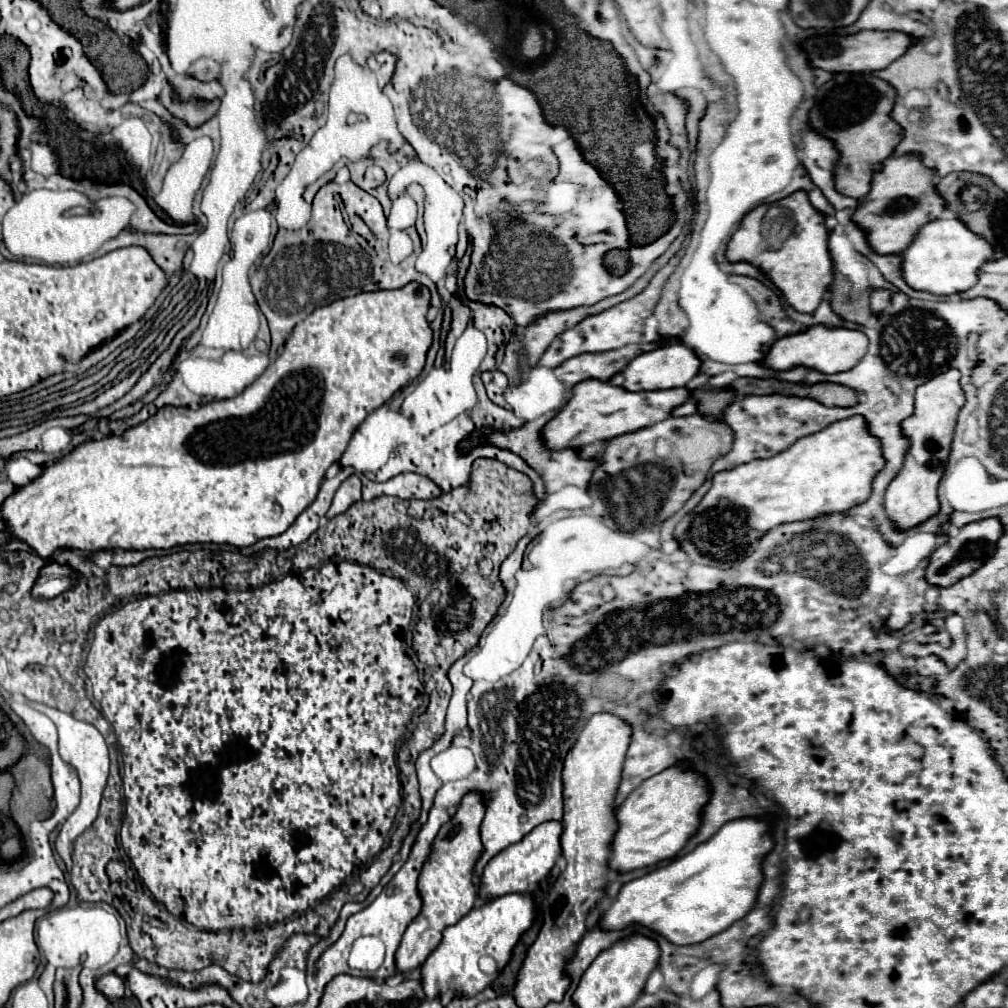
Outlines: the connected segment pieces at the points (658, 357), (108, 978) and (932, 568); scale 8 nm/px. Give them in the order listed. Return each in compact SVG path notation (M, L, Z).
M673 340L647 354L639 354L639 358L629 362L629 366L623 370L625 376L623 388L637 392L637 390L667 390L685 386L695 374L699 374L699 368L701 368L701 358L695 354L695 350L691 350L687 344L679 340Z
M103 974L97 980L97 988L107 996L107 998L121 998L125 992L125 978L117 974Z
M983 518L977 522L965 524L963 528L951 528L949 540L931 554L931 562L927 568L927 582L935 586L951 586L957 580L973 574L995 554L997 542L1003 534L1005 534L1005 528L999 518Z

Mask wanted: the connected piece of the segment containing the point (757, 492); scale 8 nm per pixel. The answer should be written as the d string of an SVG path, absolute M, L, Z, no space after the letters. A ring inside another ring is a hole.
M851 416L847 420L839 420L823 428L821 432L799 438L793 446L771 458L753 460L715 474L713 486L705 494L705 498L697 504L697 508L693 508L693 512L689 512L677 524L675 538L695 564L727 568L735 564L735 560L743 560L751 556L755 550L755 542L767 530L779 524L819 518L823 514L845 512L865 502L871 494L873 478L879 474L879 470L883 470L883 466L885 466L885 458L881 450L881 440L869 432L867 420L863 416Z

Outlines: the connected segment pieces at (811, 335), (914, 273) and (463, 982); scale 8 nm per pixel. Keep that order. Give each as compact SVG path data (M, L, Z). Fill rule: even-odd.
M815 324L807 328L805 332L797 332L785 338L779 338L771 350L767 350L767 358L763 358L765 366L771 366L773 370L787 370L791 366L811 366L819 372L833 374L849 370L863 358L867 352L867 336L861 330L849 330L849 328L827 328L823 324Z
M939 218L925 224L903 254L903 278L915 290L951 296L975 286L985 262L995 260L995 248L979 234L971 232L959 218Z
M511 892L499 898L493 898L485 902L479 908L473 908L469 914L465 914L459 922L447 926L443 930L441 944L429 954L429 958L421 966L421 980L427 990L427 996L445 994L447 990L463 990L467 996L475 996L481 990L485 990L495 976L489 976L481 972L479 958L491 956L497 962L497 968L503 970L513 954L515 944L523 936L525 930L531 928L535 922L535 896L533 894L519 894Z

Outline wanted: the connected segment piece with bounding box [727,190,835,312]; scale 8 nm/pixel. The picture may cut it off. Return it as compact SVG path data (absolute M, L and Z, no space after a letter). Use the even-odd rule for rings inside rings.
M797 190L793 194L789 194L787 198L777 200L779 206L787 206L793 210L795 214L795 234L789 236L781 248L777 250L767 250L761 246L761 218L765 212L767 204L761 204L757 208L753 208L741 222L741 226L737 228L737 232L731 236L731 242L727 246L727 260L729 262L751 262L753 266L761 268L771 280L773 284L785 294L787 302L799 310L799 312L813 312L821 300L823 294L829 290L829 284L835 278L833 272L833 258L829 252L829 230L825 226L825 214L819 212L817 208L813 208L813 204L809 202L809 196L805 190Z

